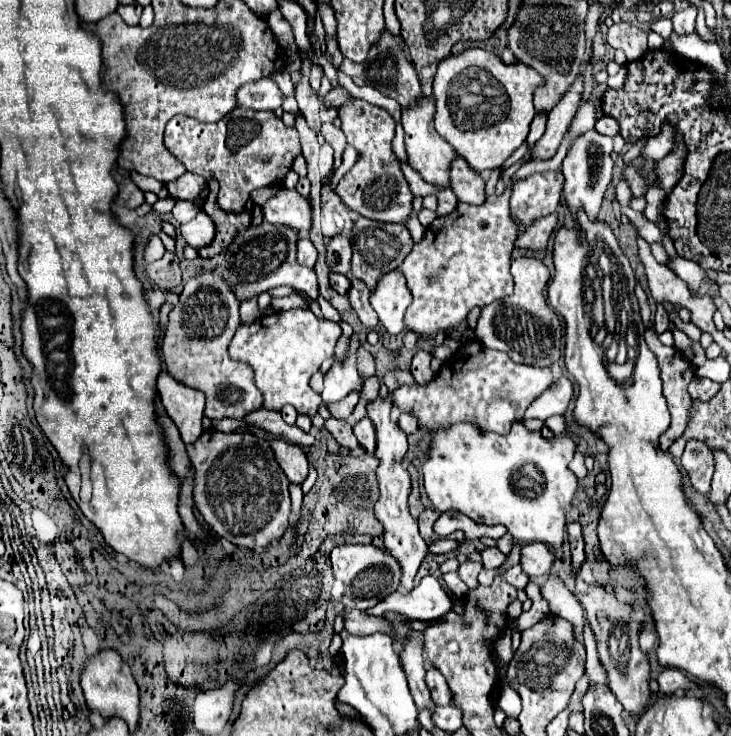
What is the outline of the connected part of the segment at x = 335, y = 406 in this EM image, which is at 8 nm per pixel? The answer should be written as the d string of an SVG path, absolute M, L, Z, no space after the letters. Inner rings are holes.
M351 392L351 394L345 396L343 400L333 402L333 404L327 404L327 408L329 408L329 412L331 412L333 418L349 420L349 416L353 414L353 408L357 406L357 398L359 398L359 394L357 394L357 392Z

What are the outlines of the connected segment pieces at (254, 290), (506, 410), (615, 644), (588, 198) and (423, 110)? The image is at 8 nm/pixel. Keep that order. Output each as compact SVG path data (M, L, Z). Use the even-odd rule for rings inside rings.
M263 222L261 226L251 226L233 238L221 264L221 278L229 284L229 288L233 288L237 302L257 298L259 294L283 284L305 292L311 298L317 298L319 288L315 272L311 268L301 266L295 258L297 240L299 232L293 232L293 228L281 228L279 224L269 222Z
M479 340L465 342L459 352L447 358L435 378L421 386L399 386L393 390L393 400L399 412L407 412L417 418L419 430L431 436L449 424L471 422L485 432L509 432L511 424L523 422L523 414L531 400L535 400L553 382L549 368L535 368L515 364L505 352L487 350Z
M581 578L575 580L573 588L575 598L581 602L581 606L587 612L587 620L591 622L591 630L597 642L597 654L599 662L607 672L607 686L615 694L615 698L623 704L625 712L639 718L641 712L649 706L649 662L647 656L641 652L637 636L639 636L639 622L631 620L631 604L619 602L615 592L607 592L601 586L591 586L583 582Z
M589 130L581 136L577 136L563 160L563 176L565 176L565 200L571 208L571 212L575 212L577 208L583 208L587 212L587 216L591 220L595 220L599 208L601 208L601 202L603 202L603 194L605 194L605 188L609 186L611 182L611 170L613 170L613 160L611 160L611 152L613 152L613 138L609 136L599 134L597 130ZM591 148L599 148L599 168L597 168L597 176L593 176L593 170L591 170L591 156L589 156L589 150Z
M421 96L417 104L409 104L409 108L403 108L401 124L405 130L405 148L411 168L415 168L429 184L437 186L449 186L449 164L457 156L447 140L443 140L437 130L433 128L433 116L435 116L435 102L433 98Z

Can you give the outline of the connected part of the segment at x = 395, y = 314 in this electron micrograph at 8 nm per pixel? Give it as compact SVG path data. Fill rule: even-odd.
M399 268L379 278L377 288L371 290L369 300L379 316L379 322L385 326L389 334L401 334L405 330L403 316L413 298L409 286L405 284L405 276Z

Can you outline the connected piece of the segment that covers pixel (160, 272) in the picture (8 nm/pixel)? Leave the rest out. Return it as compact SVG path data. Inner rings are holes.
M165 252L161 260L147 264L147 276L163 290L173 290L181 284L179 260L173 252Z

